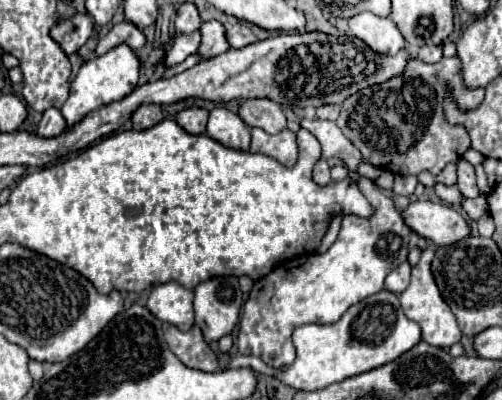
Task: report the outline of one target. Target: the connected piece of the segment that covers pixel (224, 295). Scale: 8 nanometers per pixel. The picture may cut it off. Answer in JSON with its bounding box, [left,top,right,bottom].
[195,276,241,342]

